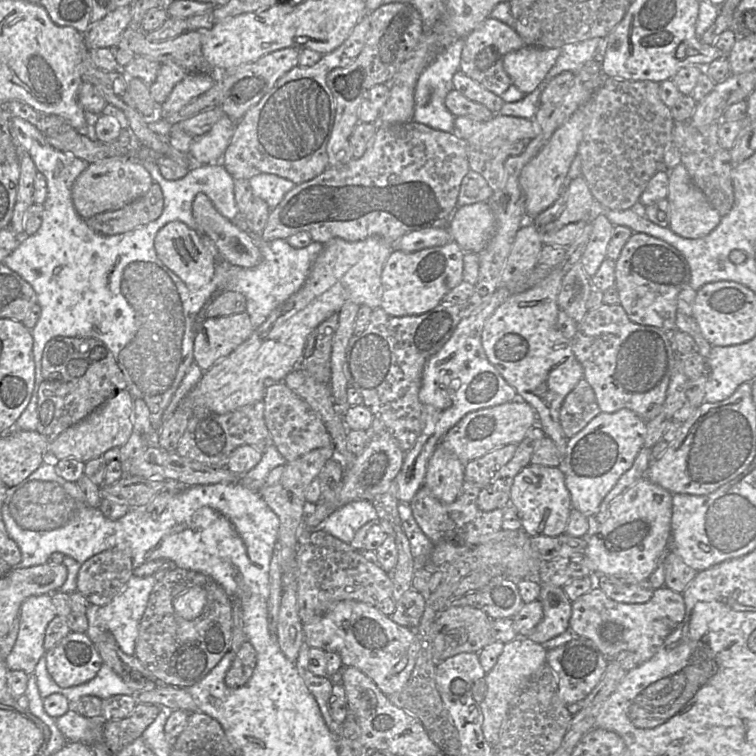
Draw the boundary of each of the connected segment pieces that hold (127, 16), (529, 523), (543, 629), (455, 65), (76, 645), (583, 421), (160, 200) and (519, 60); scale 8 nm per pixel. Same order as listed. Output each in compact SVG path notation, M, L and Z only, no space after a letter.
M121 6L108 13L103 19L90 23L85 35L85 43L90 49L117 46L123 32L131 22L131 6Z
M529 465L514 478L509 505L516 510L522 530L530 537L564 534L573 508L564 472L560 467Z
M551 584L542 585L539 600L543 607L543 618L527 638L543 644L569 629L572 602L563 587Z
M464 39L455 40L445 47L420 74L414 91L414 114L412 121L435 130L452 133L456 116L445 106L445 98L450 91L454 90L453 76L460 71L463 44Z
M70 632L44 657L49 675L61 688L92 680L103 665L95 643L86 633Z
M582 379L565 397L560 410L560 423L569 439L580 432L601 413L595 392L591 385Z
M153 183L141 198L116 210L96 214L86 219L86 224L102 235L116 235L144 226L163 212L164 197L161 187Z
M524 46L503 57L512 85L525 95L533 92L556 63L561 49Z

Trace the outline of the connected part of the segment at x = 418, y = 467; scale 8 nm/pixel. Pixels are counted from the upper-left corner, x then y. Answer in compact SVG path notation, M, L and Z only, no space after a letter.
M538 264L520 278L514 278L514 282L501 284L487 302L458 324L448 342L425 364L419 391L419 400L425 410L425 425L415 445L406 451L401 471L395 479L397 498L400 502L410 503L424 486L429 460L443 436L464 416L480 409L520 399L516 390L488 360L482 346L482 331L485 322L498 306L512 295L522 293L540 283L551 270L549 266Z

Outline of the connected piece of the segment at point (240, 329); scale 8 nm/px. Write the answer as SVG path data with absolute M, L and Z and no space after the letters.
M249 314L207 318L197 329L193 344L194 362L204 372L227 357L254 332Z

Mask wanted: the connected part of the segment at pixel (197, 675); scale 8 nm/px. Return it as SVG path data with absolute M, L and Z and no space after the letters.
M176 568L157 582L139 625L135 656L164 685L188 688L204 679L231 650L233 638L234 600L209 576L192 570Z

